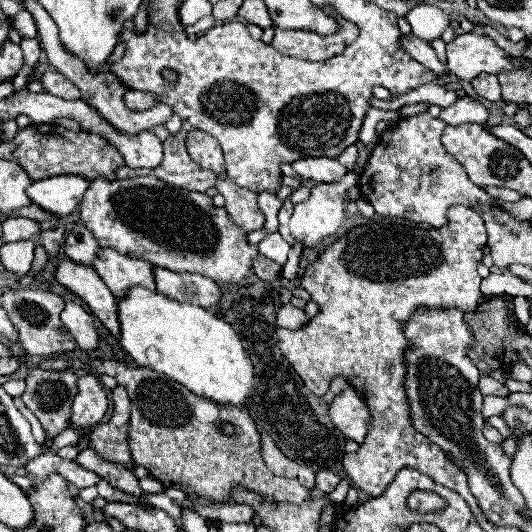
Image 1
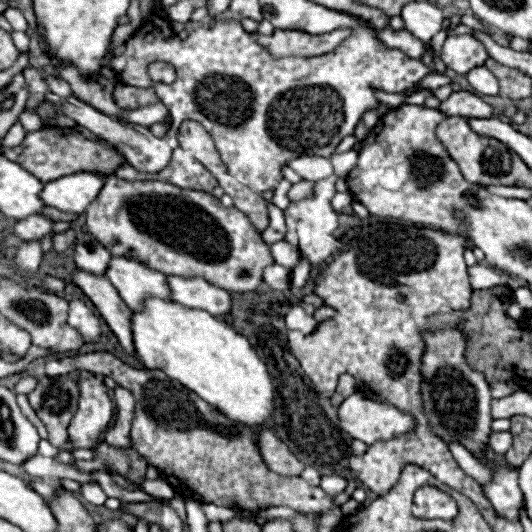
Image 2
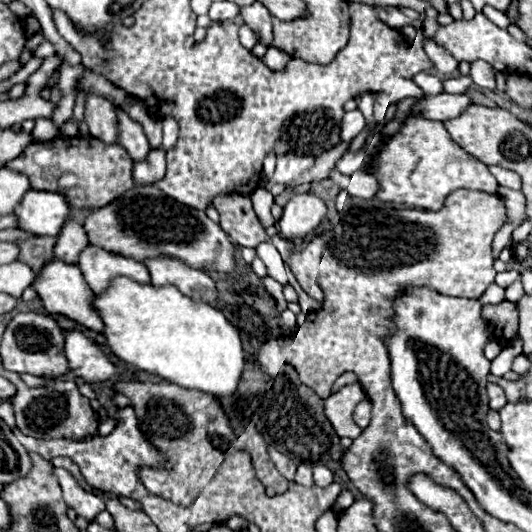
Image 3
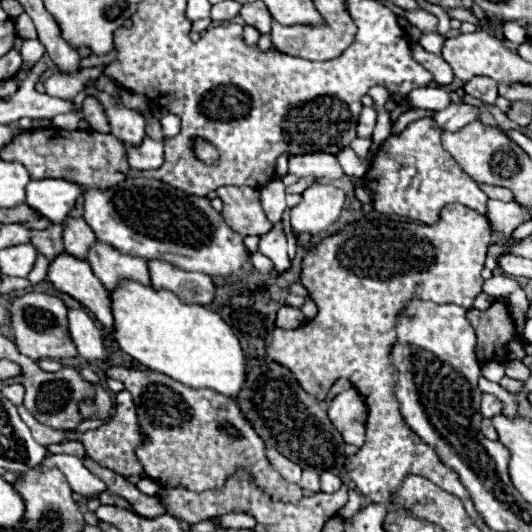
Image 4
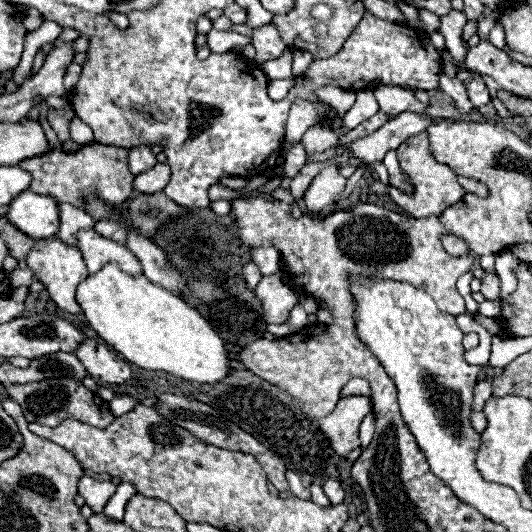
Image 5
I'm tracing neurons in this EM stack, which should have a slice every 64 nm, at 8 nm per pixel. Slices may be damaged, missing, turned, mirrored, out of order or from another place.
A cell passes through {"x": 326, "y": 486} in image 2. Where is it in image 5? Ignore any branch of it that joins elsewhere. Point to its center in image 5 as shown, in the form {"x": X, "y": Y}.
{"x": 332, "y": 489}

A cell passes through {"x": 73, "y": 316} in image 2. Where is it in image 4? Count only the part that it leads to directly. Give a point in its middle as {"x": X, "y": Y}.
{"x": 83, "y": 330}

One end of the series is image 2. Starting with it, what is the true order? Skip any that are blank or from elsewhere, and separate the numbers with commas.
2, 1, 4, 3, 5

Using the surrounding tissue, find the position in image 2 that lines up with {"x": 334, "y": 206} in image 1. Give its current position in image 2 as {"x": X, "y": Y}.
{"x": 326, "y": 202}

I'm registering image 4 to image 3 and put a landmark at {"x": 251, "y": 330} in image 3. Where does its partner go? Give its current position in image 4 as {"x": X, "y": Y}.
{"x": 244, "y": 326}

